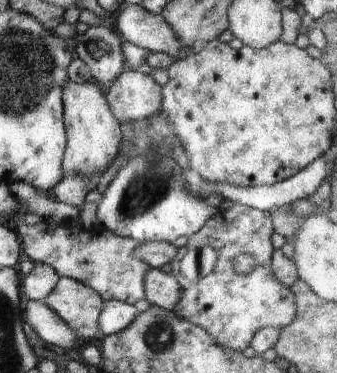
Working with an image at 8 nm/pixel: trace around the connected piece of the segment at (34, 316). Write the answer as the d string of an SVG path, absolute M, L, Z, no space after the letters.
M29 300L22 307L25 321L36 331L45 342L63 349L75 346L76 331L71 329L57 313L44 302Z

